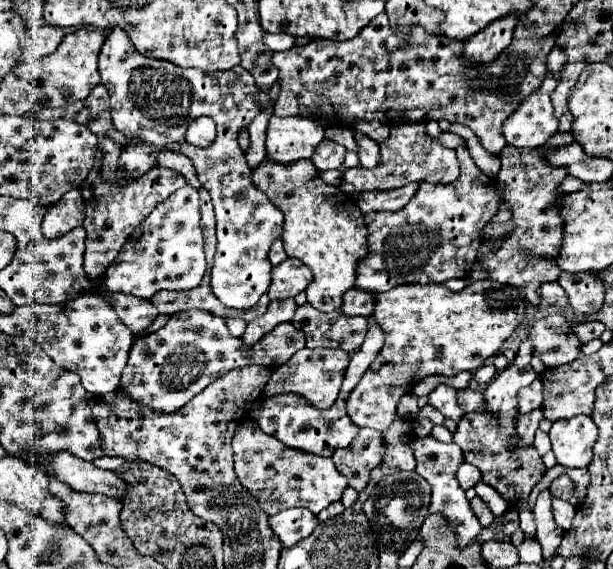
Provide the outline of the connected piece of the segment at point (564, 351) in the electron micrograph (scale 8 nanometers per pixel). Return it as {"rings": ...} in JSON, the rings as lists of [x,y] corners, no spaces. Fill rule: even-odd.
{"rings":[[[557,313],[535,321],[527,339],[533,343],[533,355],[537,355],[549,369],[571,363],[581,351],[581,343],[573,335],[567,319]]]}

